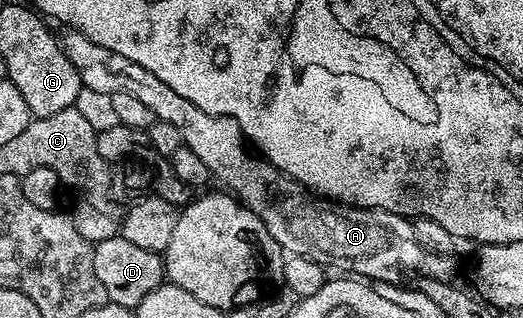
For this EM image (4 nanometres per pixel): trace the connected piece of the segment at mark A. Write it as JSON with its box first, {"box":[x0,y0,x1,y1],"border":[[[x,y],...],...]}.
{"box":[61,33,452,283],"border":[[[64,33],[67,34],[61,37],[63,50],[69,63],[77,67],[83,87],[110,94],[134,95],[141,99],[141,103],[145,103],[145,107],[149,107],[149,111],[153,111],[156,122],[171,123],[179,132],[182,144],[205,163],[210,176],[215,181],[219,180],[223,184],[220,186],[230,190],[254,216],[256,213],[260,223],[267,228],[268,235],[281,248],[288,249],[288,254],[308,257],[324,267],[336,265],[339,269],[348,269],[351,272],[348,274],[363,279],[387,279],[395,275],[391,273],[399,272],[420,273],[438,283],[452,280],[452,258],[426,253],[417,243],[408,218],[398,213],[358,207],[334,209],[331,206],[334,204],[316,199],[298,181],[282,173],[270,161],[256,156],[232,117],[215,117],[201,111],[201,107],[177,95],[173,87],[161,83],[157,75],[149,75],[145,67],[137,67],[137,63],[125,59],[125,55],[117,55],[117,51],[109,51],[109,47],[101,47],[101,43],[93,43],[93,39],[85,39],[83,33]]]}

